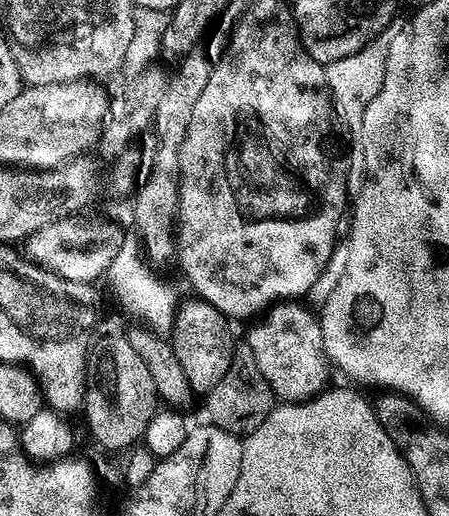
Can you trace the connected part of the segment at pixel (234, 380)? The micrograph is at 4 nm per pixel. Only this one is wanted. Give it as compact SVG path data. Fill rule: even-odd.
M239 344L239 347L234 347L233 354L225 376L221 376L219 383L205 395L207 414L211 417L208 418L210 425L230 434L246 436L271 415L277 405L277 399L265 376L261 376L257 364L251 359L251 349L245 344Z

